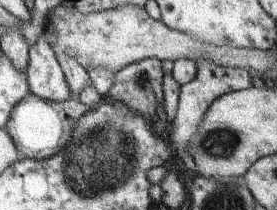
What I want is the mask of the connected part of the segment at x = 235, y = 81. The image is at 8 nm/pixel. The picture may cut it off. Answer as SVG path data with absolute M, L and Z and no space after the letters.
M196 60L195 64L197 67L196 77L190 83L181 86L178 109L172 121L173 128L170 136L170 139L175 143L176 149L185 149L188 152L189 139L192 137L192 134L195 134L197 125L201 122L210 104L224 94L252 87L252 78L248 74L247 69L232 68L231 66L220 65L208 60Z

